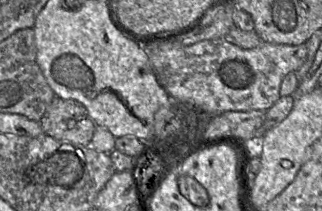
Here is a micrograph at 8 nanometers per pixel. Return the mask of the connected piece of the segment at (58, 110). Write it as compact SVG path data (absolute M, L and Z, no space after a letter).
M55 95L39 121L43 133L60 142L89 145L96 124L83 104Z

